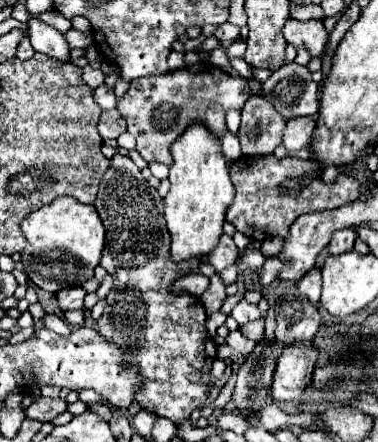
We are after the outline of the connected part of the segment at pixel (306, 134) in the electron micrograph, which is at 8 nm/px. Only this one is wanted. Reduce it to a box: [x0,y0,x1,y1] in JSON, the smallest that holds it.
[284,117,316,151]

